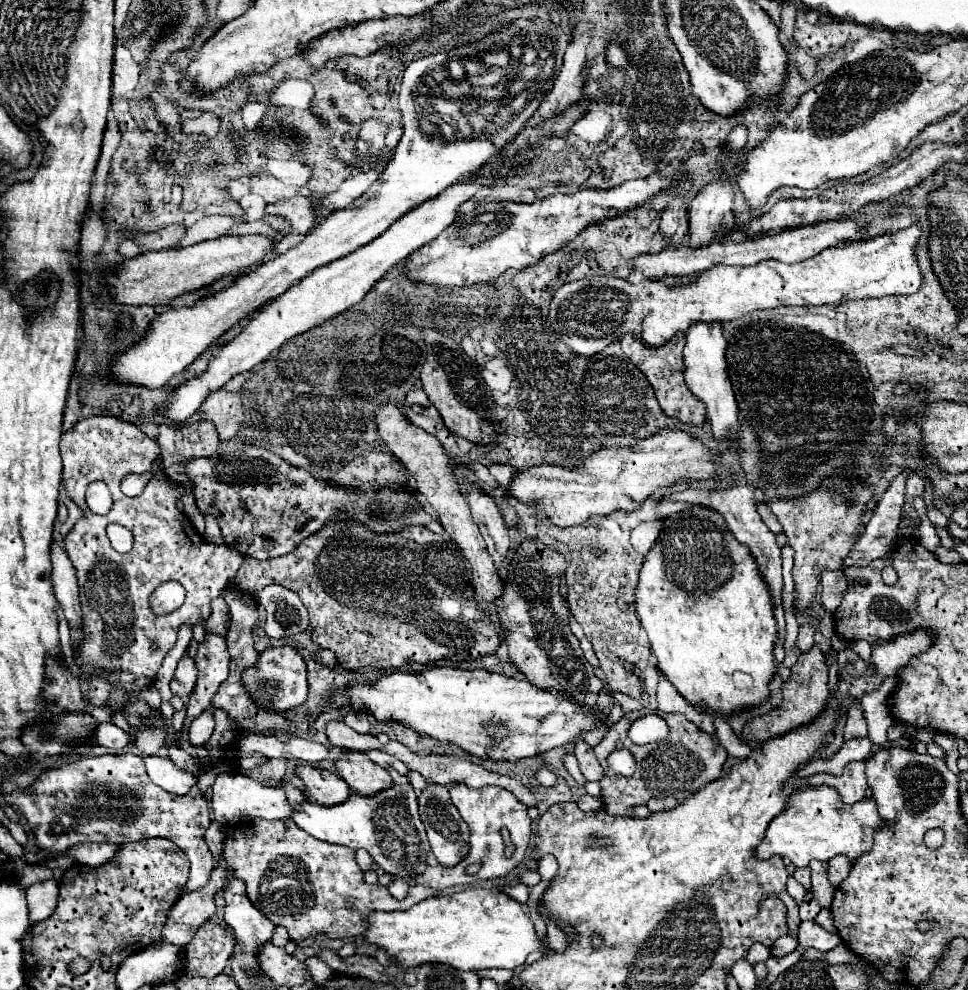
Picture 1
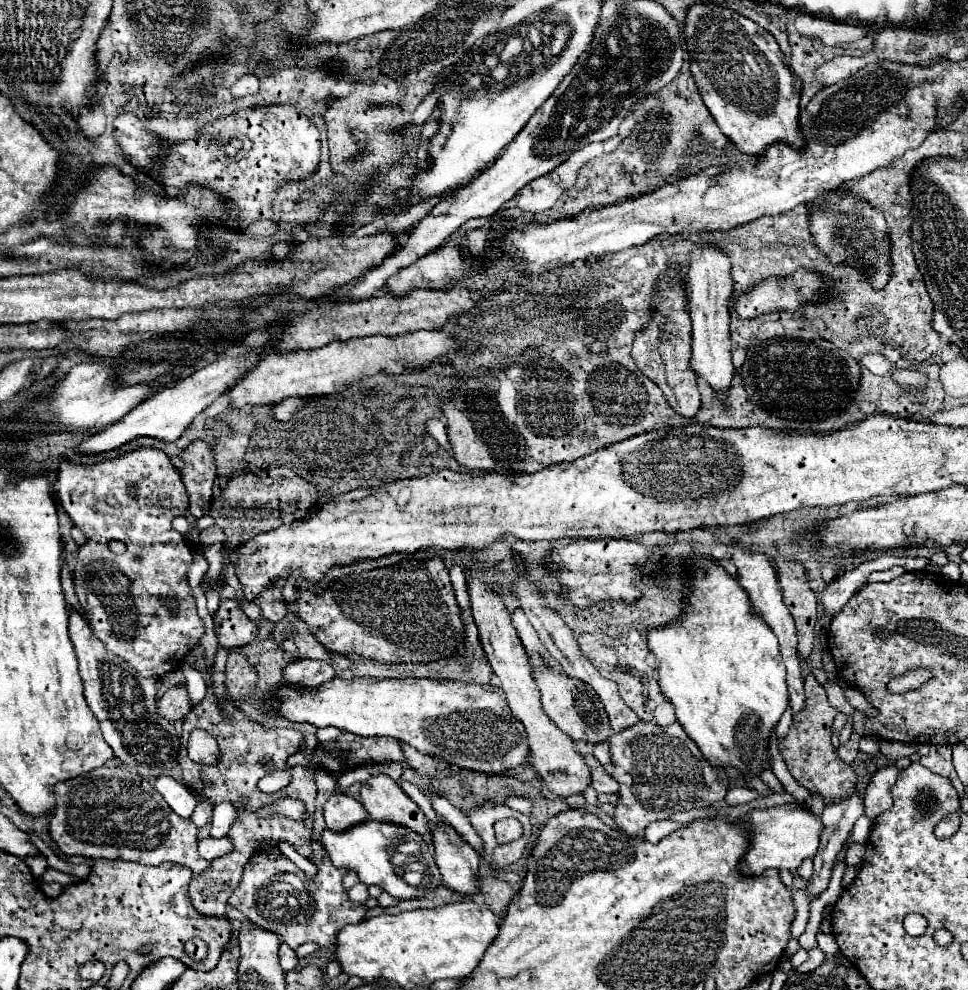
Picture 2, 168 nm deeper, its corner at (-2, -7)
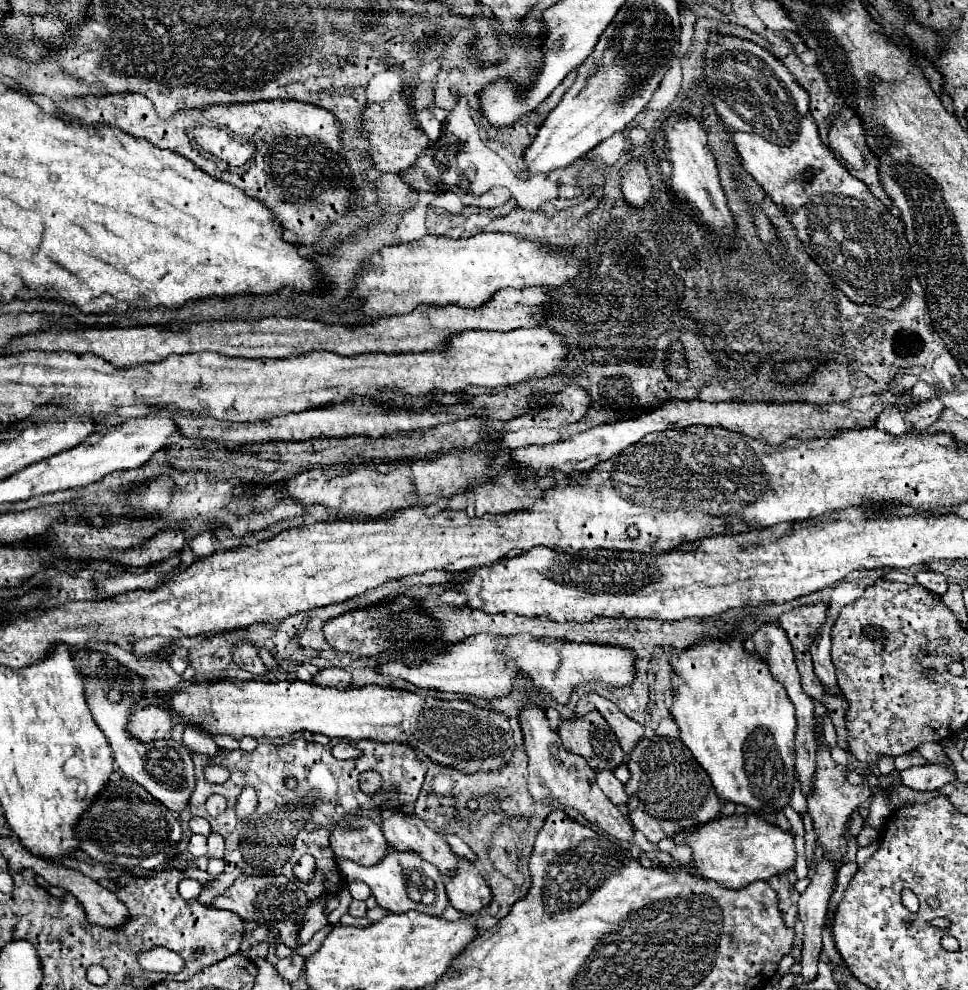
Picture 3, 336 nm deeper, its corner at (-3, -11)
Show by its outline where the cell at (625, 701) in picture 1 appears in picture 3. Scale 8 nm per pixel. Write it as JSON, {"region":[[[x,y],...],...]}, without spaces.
{"region":[[[589,693],[587,701],[593,703],[593,707],[605,717],[605,721],[611,725],[613,733],[617,735],[623,751],[627,755],[631,755],[635,745],[645,737],[645,729],[639,723],[635,723],[633,719],[629,719],[625,713],[621,713],[609,699],[605,699],[597,693]]]}

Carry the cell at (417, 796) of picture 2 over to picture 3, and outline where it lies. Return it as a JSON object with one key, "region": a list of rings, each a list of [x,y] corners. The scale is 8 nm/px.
{"region":[[[445,835],[445,839],[447,839],[447,843],[451,845],[451,849],[453,849],[455,855],[459,855],[461,859],[465,859],[465,861],[469,861],[469,863],[475,863],[475,861],[477,861],[477,855],[475,855],[461,839],[457,839],[455,835]]]}

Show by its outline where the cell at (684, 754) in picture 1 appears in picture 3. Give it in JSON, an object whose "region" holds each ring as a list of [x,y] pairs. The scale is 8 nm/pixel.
{"region":[[[645,737],[627,763],[631,779],[625,785],[629,795],[629,821],[633,829],[641,831],[649,841],[659,843],[685,827],[713,821],[721,811],[721,801],[711,785],[709,775],[695,761],[681,739]]]}

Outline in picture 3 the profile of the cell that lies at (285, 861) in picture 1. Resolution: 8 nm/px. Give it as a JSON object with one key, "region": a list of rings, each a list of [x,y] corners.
{"region":[[[269,875],[269,877],[239,877],[223,895],[215,897],[209,907],[213,909],[227,909],[237,913],[239,917],[243,917],[249,923],[255,925],[263,925],[263,927],[277,927],[281,941],[287,947],[295,947],[297,943],[297,927],[295,927],[295,919],[303,919],[309,901],[305,897],[305,893],[287,877],[283,875]]]}

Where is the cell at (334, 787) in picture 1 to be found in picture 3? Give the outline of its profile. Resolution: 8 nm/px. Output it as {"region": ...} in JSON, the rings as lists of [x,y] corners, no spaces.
{"region":[[[347,815],[331,835],[331,849],[337,859],[351,859],[361,865],[377,865],[389,851],[383,831],[365,817]]]}

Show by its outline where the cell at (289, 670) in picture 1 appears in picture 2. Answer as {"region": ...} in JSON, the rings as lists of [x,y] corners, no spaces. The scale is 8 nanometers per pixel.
{"region":[[[296,659],[290,665],[282,669],[282,679],[290,687],[304,687],[314,689],[322,683],[334,679],[334,669],[326,661],[314,661],[314,659]]]}

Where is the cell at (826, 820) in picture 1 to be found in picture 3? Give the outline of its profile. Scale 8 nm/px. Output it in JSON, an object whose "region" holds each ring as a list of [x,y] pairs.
{"region":[[[755,813],[727,815],[699,825],[689,835],[679,833],[677,845],[689,845],[693,863],[701,877],[713,879],[725,889],[743,889],[753,881],[767,881],[773,875],[789,871],[795,865],[795,841],[791,831],[783,831],[763,821]]]}

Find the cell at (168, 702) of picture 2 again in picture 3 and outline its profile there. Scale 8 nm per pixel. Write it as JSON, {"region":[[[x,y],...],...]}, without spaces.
{"region":[[[153,703],[131,715],[127,723],[127,733],[141,743],[165,739],[165,735],[171,729],[173,729],[173,715],[169,715],[165,707],[157,707]]]}

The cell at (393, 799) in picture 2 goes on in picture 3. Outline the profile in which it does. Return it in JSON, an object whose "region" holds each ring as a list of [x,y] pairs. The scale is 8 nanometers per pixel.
{"region":[[[385,811],[381,821],[387,843],[397,851],[415,851],[423,861],[433,863],[443,877],[453,877],[457,871],[457,855],[441,833],[435,833],[421,819],[403,811]]]}

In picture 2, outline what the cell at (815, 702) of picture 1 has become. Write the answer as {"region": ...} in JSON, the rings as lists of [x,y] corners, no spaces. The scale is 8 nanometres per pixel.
{"region":[[[806,675],[804,691],[806,691],[806,705],[800,713],[794,715],[790,731],[778,743],[778,749],[798,783],[802,783],[812,793],[820,793],[826,799],[826,803],[836,801],[836,799],[842,799],[844,795],[852,795],[852,791],[856,791],[856,785],[858,785],[854,769],[842,763],[838,753],[834,755],[836,749],[830,741],[832,725],[834,725],[834,717],[838,715],[838,709],[830,707],[824,685],[818,683],[814,675]]]}

